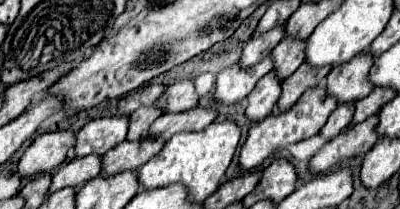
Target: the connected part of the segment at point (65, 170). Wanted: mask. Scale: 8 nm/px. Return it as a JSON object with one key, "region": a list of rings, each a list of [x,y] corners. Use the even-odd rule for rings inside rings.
{"region":[[[88,155],[88,157],[72,159],[64,163],[52,177],[50,193],[56,193],[64,187],[82,187],[84,183],[88,183],[98,175],[100,175],[100,157]]]}

